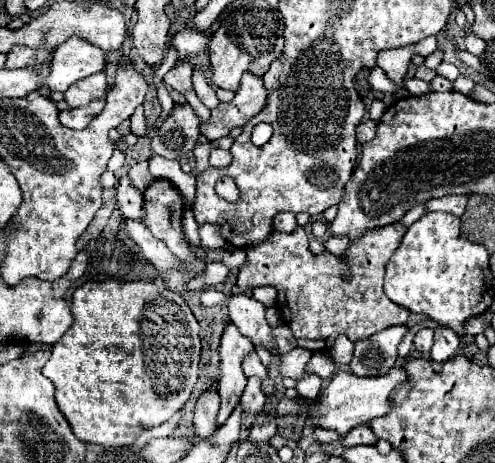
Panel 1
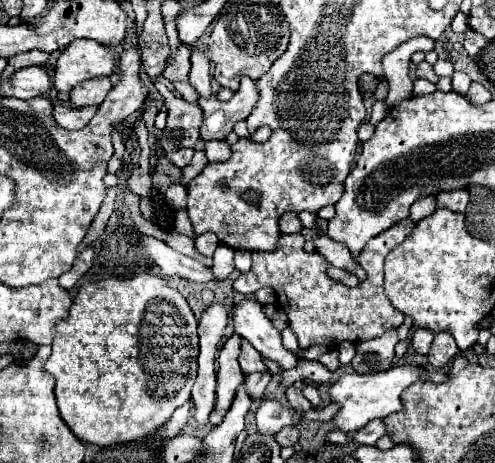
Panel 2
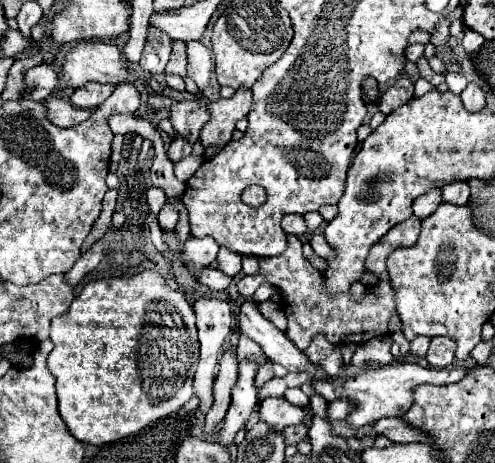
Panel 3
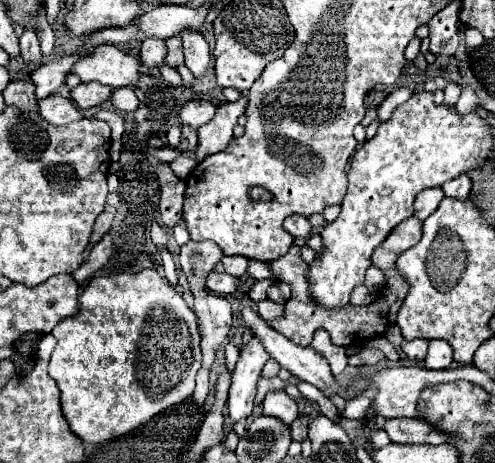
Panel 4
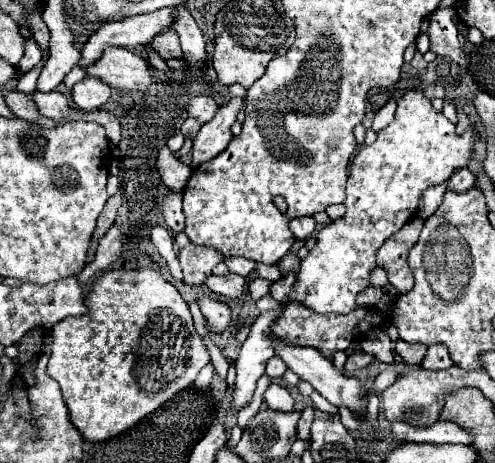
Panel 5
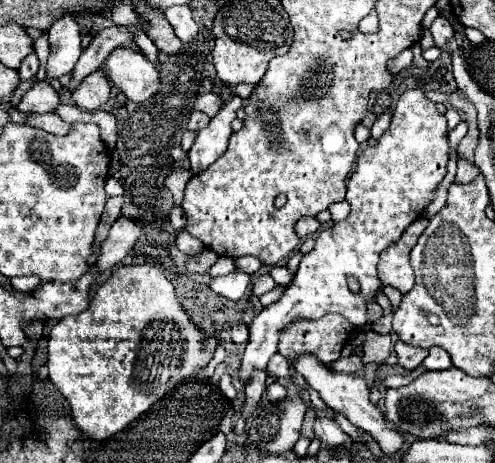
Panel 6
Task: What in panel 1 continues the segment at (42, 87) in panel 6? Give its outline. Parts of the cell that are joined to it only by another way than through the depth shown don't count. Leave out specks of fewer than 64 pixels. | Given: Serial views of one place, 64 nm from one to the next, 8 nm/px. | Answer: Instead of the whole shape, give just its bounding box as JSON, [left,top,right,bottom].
[60,98,104,130]

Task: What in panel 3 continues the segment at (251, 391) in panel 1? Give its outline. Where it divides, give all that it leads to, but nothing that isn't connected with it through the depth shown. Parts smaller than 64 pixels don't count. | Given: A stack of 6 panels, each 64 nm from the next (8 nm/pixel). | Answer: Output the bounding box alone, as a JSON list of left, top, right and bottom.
[254,362,274,390]

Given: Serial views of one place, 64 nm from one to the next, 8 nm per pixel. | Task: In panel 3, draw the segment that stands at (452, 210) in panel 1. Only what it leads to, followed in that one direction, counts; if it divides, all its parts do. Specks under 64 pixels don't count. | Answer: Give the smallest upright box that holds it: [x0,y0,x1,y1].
[442,182,470,206]

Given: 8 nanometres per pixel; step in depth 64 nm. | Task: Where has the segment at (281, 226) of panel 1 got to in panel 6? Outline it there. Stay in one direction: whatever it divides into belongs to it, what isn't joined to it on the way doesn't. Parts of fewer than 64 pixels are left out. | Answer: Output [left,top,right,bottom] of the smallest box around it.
[294,218,320,238]

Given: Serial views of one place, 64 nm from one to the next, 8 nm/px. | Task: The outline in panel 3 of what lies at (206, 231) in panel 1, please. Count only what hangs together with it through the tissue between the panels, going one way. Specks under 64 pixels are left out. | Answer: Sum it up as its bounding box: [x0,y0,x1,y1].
[184,236,218,266]

